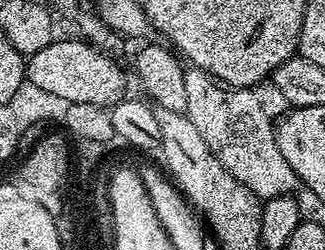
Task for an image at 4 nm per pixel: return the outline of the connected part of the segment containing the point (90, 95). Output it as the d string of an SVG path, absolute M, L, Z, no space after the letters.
M56 38L55 42L45 45L41 53L33 53L25 63L25 79L39 91L44 91L52 100L58 95L68 103L84 103L108 109L115 106L128 94L127 79L123 71L110 59L106 50L100 49L82 38Z

